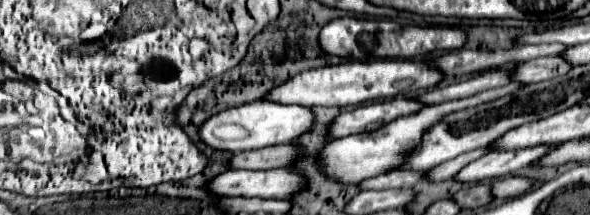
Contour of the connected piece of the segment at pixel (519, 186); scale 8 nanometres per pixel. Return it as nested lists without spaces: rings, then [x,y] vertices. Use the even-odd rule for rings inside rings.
[[[509,176],[509,178],[497,178],[491,184],[493,184],[491,186],[493,198],[515,198],[515,196],[521,196],[527,192],[527,188],[531,186],[531,180]]]

